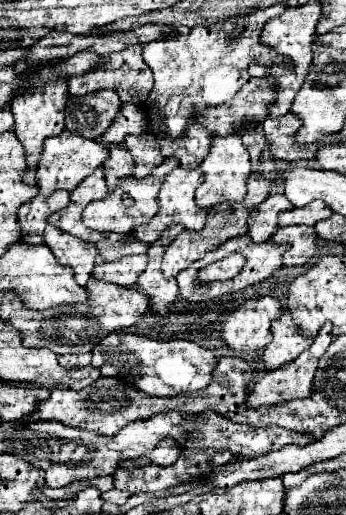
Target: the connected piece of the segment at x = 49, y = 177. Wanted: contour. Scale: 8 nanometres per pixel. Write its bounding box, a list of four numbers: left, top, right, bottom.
[37,130,109,196]

